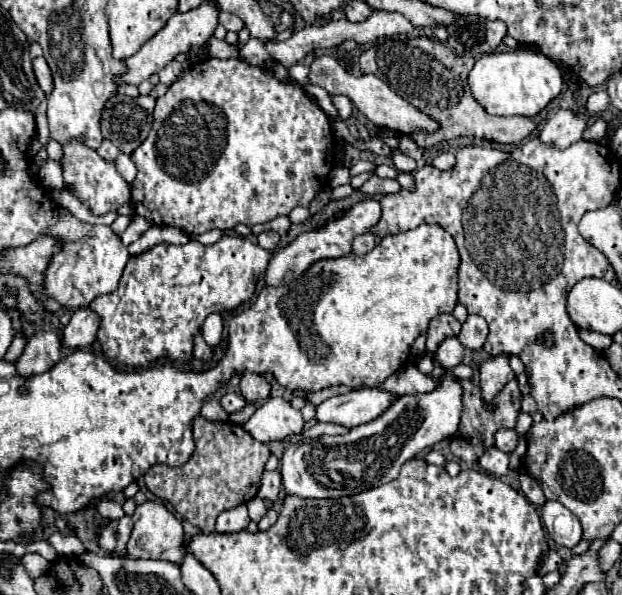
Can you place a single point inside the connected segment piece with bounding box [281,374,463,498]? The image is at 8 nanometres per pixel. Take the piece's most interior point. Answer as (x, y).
(372, 454)

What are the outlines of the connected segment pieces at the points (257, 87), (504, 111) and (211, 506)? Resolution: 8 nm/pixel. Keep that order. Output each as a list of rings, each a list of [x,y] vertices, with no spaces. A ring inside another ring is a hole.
[[[207,58],[203,62],[195,62],[183,78],[179,78],[175,84],[169,86],[167,94],[157,98],[155,114],[153,114],[153,128],[147,136],[147,140],[131,154],[131,160],[137,166],[137,176],[131,182],[131,206],[139,216],[149,220],[151,224],[159,226],[173,226],[189,236],[199,236],[207,230],[219,228],[219,230],[231,230],[237,224],[255,226],[269,222],[277,216],[287,216],[295,206],[309,206],[309,202],[315,198],[315,194],[321,190],[321,186],[327,182],[329,170],[331,170],[331,150],[333,150],[333,134],[331,134],[331,122],[325,116],[325,112],[319,108],[317,102],[313,102],[295,82],[279,82],[271,72],[265,72],[263,68],[251,66],[239,58],[219,60],[219,58]]]
[[[515,50],[515,52],[493,52],[479,58],[467,76],[473,98],[489,112],[497,116],[535,116],[543,110],[563,86],[559,68],[545,58],[541,52]]]
[[[203,416],[193,420],[193,438],[195,452],[185,466],[151,466],[145,474],[145,484],[157,498],[169,502],[187,522],[209,534],[215,530],[215,518],[219,512],[255,498],[269,458],[269,448],[239,424],[213,422]],[[233,430],[237,430],[237,434]]]

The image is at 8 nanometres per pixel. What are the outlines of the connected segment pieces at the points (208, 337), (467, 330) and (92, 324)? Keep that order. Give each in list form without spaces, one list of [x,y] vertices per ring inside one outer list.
[[[219,314],[207,316],[207,320],[205,320],[203,328],[201,328],[201,334],[203,334],[203,340],[209,346],[219,346],[221,340],[223,340],[223,322],[221,322],[221,316]]]
[[[471,314],[471,316],[465,320],[465,324],[463,324],[463,328],[461,328],[461,334],[459,334],[457,338],[459,338],[459,342],[461,342],[465,348],[479,350],[479,348],[483,348],[485,340],[487,340],[487,334],[489,334],[489,328],[487,328],[485,318]]]
[[[81,308],[71,316],[69,324],[65,326],[63,344],[73,350],[91,346],[91,342],[97,338],[97,328],[99,328],[99,316],[89,308]]]

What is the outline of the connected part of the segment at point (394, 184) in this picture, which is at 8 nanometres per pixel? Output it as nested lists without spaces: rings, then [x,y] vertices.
[[[371,176],[361,188],[359,192],[361,194],[369,194],[369,196],[383,196],[383,194],[391,194],[391,192],[397,192],[401,186],[397,180],[385,180],[385,178],[379,178],[379,176]]]

